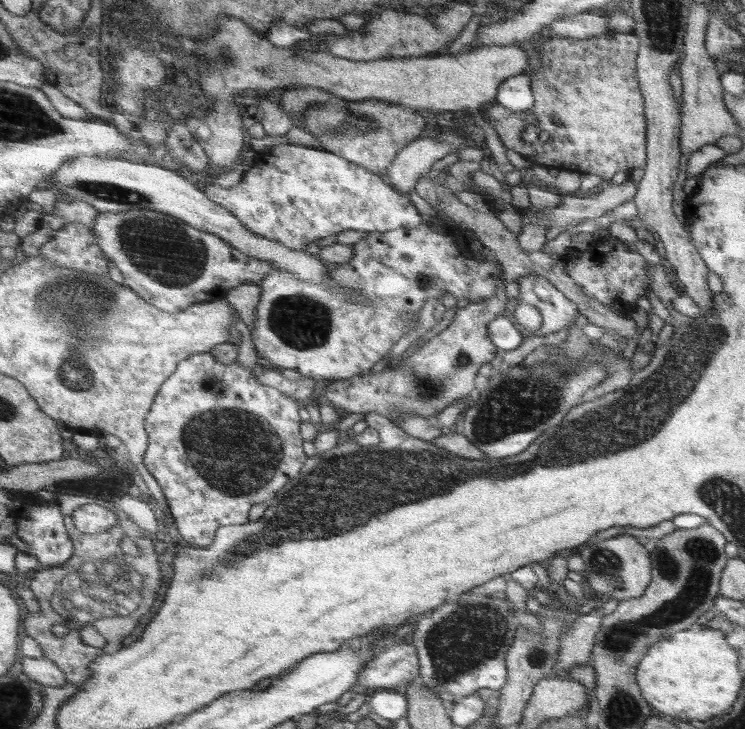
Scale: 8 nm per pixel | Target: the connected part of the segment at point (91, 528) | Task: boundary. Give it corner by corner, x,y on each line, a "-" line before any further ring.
86,503
72,513
74,526
84,534
101,535
117,523
112,509

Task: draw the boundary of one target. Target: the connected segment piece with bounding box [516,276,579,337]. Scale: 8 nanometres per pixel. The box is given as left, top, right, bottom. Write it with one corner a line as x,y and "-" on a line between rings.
520,276
516,282
520,294
516,302
536,307
542,315
542,326
529,336
548,336
570,326
579,313
576,303
566,298
542,276

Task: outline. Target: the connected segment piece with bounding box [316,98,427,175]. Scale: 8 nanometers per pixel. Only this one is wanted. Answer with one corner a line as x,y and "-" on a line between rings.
376,98
352,101
347,109
351,115
364,119
369,124
369,128
359,130
349,124
343,124
341,132
334,136
316,136
316,138
321,142
324,150
346,157
349,161
367,168
376,175
378,172
385,174
385,168
391,166
398,151
419,138
420,132
427,123
423,115
415,113
416,109

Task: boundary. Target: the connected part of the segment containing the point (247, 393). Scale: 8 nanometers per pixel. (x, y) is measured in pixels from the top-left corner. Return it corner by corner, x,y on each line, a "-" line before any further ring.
209,351
189,356
188,359
179,363
176,370
162,384
158,396
154,398
150,405
146,422
143,425
148,435
148,448
143,454
143,463
148,472
157,480
164,493
167,500
167,510
176,523
183,545
207,547
214,542
221,527
247,524
249,520
246,516
249,515
252,506
273,500
278,492
299,474
306,462
306,454
302,452
300,418
298,418
296,398
288,397
288,394
282,393
272,386
264,386
264,384
258,383
256,377
252,375
252,370
241,367
237,362
224,365
220,361
216,361

